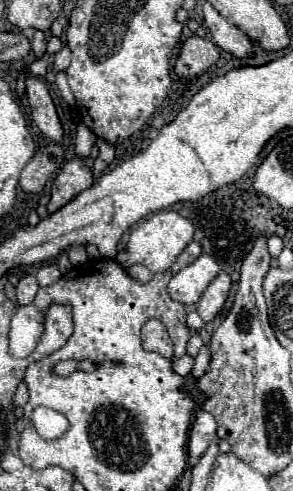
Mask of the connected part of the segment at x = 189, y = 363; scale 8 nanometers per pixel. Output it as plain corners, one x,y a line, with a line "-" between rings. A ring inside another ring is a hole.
187,354
183,358
179,358
179,360
173,360
173,370
177,374
181,374
181,376
187,376
191,372
191,368
193,368
193,358
187,356

